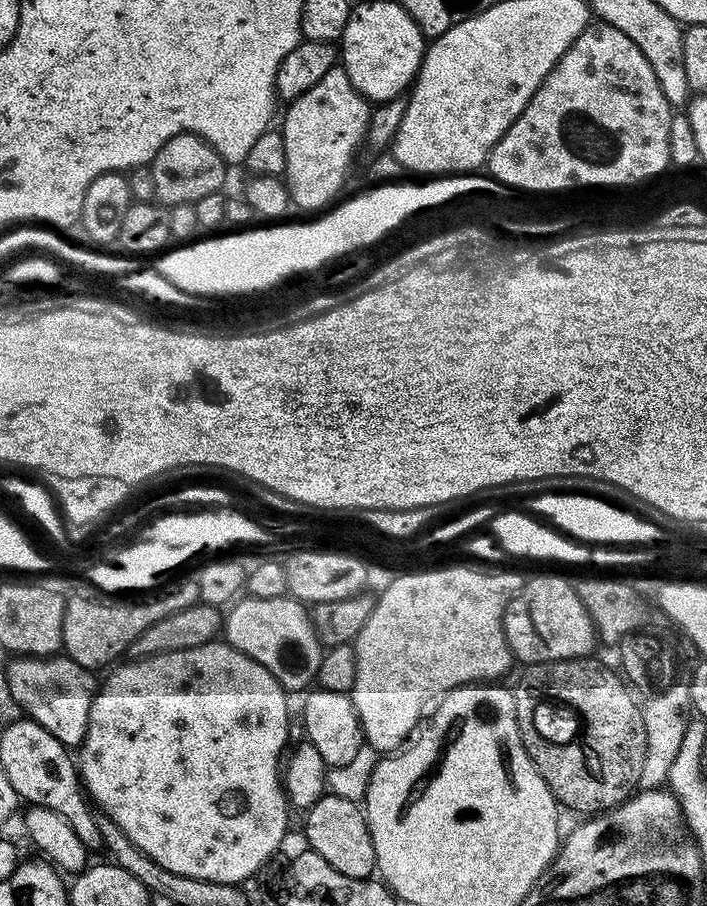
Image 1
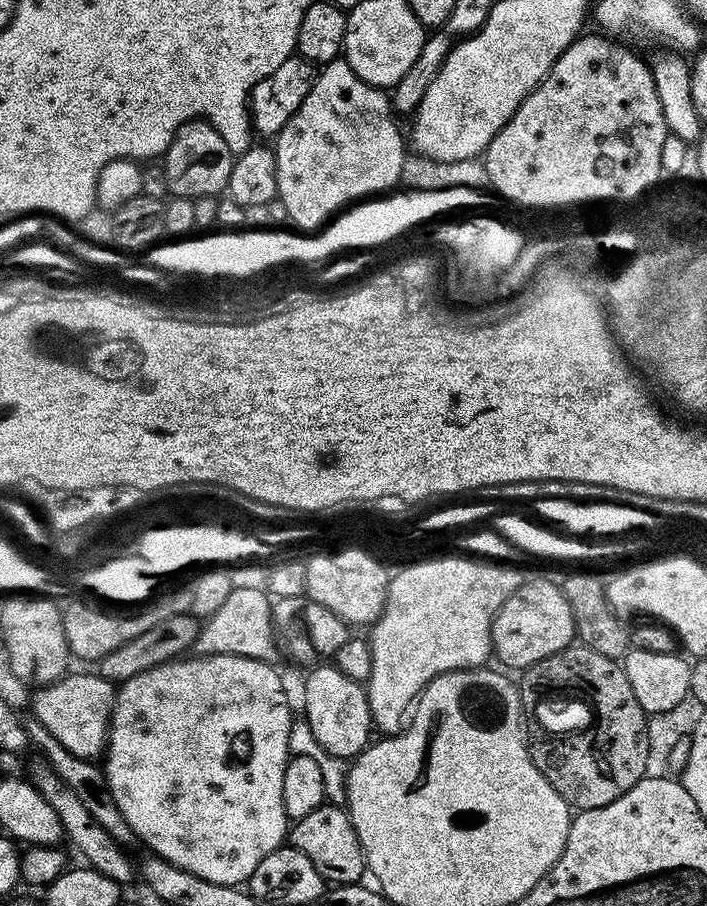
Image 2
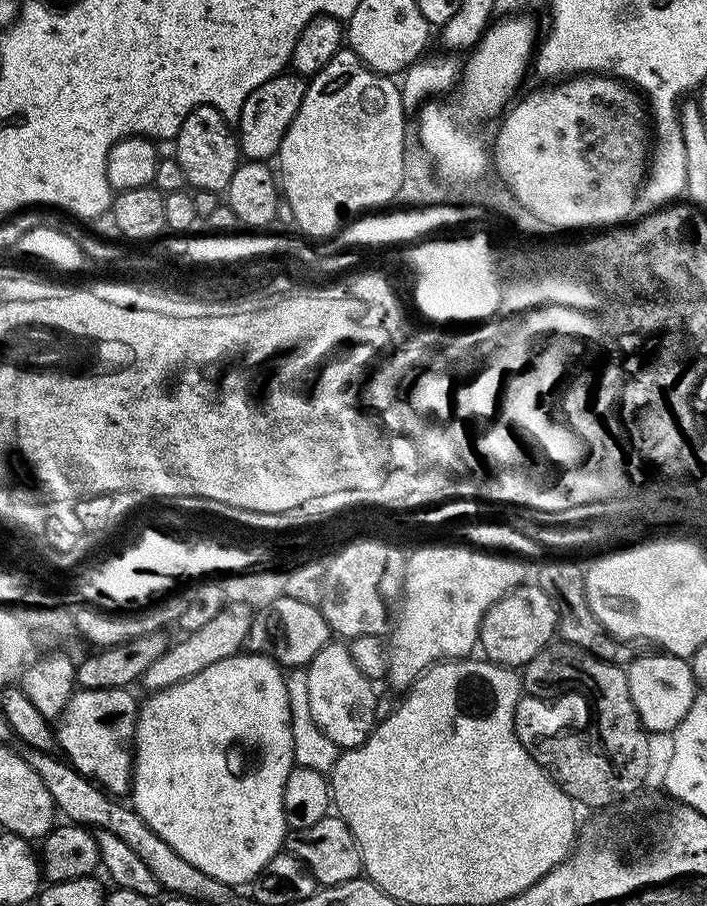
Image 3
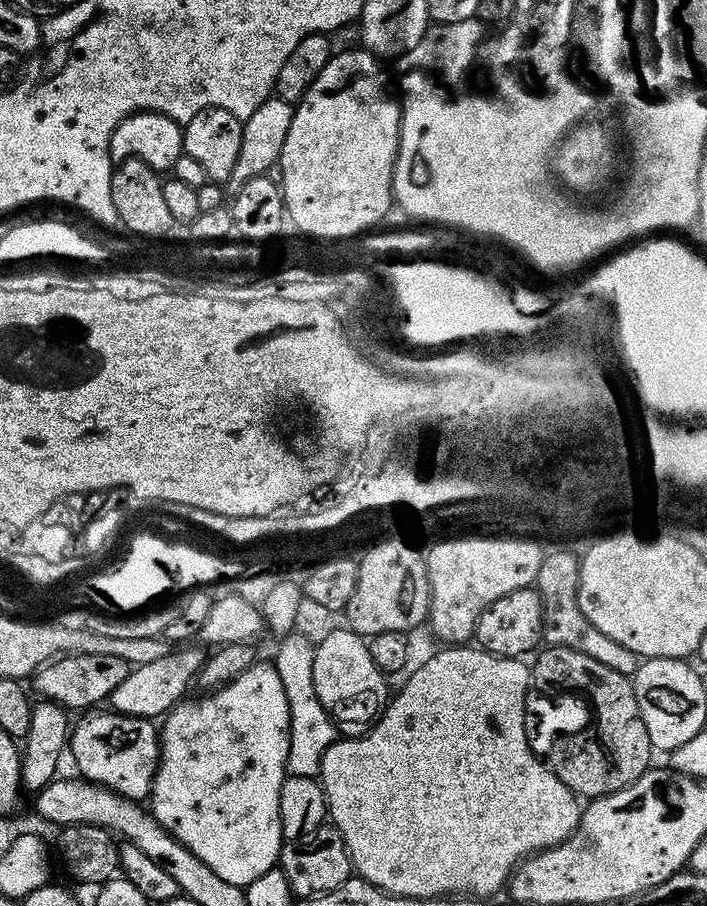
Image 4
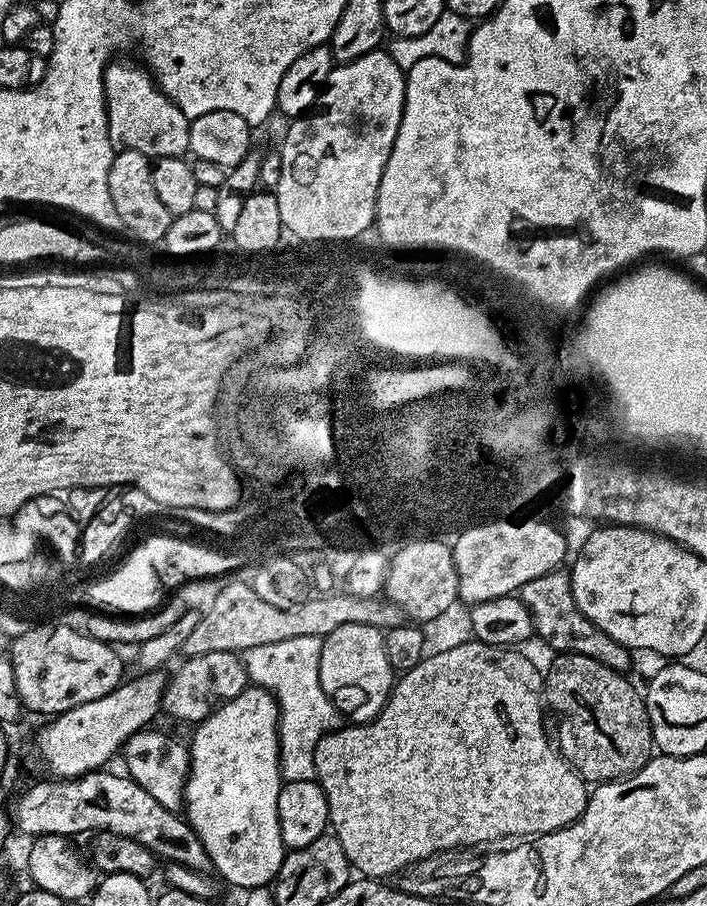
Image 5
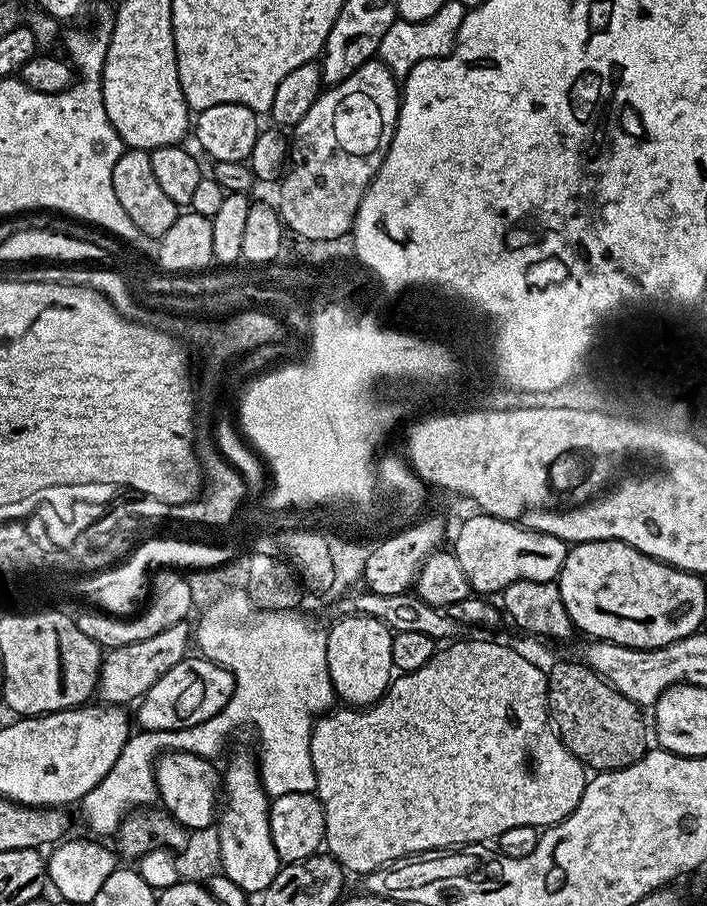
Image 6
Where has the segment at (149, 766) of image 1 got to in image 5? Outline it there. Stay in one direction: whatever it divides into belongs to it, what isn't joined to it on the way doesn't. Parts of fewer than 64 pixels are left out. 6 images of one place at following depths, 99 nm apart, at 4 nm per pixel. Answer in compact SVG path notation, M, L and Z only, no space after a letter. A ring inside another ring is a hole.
M249 686L243 692L235 693L231 698L225 699L219 708L215 708L205 720L201 720L199 724L195 725L193 732L196 733L193 734L192 740L190 739L190 771L184 787L183 811L186 813L188 823L191 824L192 829L198 834L198 838L206 846L206 854L210 854L212 868L215 871L220 871L221 877L219 876L219 879L221 881L229 880L234 887L244 888L243 890L271 885L275 881L286 855L280 833L280 823L278 822L278 794L280 793L282 777L280 775L280 708L276 704L276 699L263 686Z

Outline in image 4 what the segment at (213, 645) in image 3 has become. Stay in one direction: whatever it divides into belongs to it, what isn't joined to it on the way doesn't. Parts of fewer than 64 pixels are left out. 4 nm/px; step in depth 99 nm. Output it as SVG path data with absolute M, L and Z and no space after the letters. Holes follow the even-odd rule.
M180 646L170 654L157 658L154 662L135 665L122 682L122 686L118 686L118 690L112 692L111 707L122 713L123 716L160 718L171 712L187 693L184 691L187 690L188 683L191 680L193 683L199 677L200 668L206 659L206 652L203 652L205 651L203 647L188 647L192 646Z

